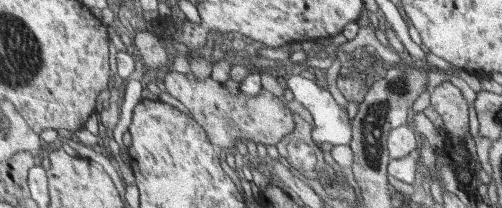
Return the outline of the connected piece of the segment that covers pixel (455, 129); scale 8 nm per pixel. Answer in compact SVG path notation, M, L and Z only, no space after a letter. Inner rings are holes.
M450 81L442 82L430 93L430 107L442 118L448 136L444 137L444 148L436 149L439 158L444 158L456 174L466 168L468 160L467 135L469 105L460 89Z

